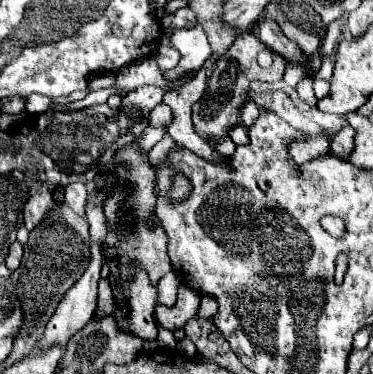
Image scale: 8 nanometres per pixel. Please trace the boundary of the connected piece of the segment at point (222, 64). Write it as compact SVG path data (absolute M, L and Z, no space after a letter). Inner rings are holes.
M243 31L231 49L215 63L215 69L207 81L205 95L193 105L193 125L201 137L217 139L225 137L227 129L241 125L241 105L247 99L251 81L281 81L287 61L279 53L263 47L259 37L251 31Z

